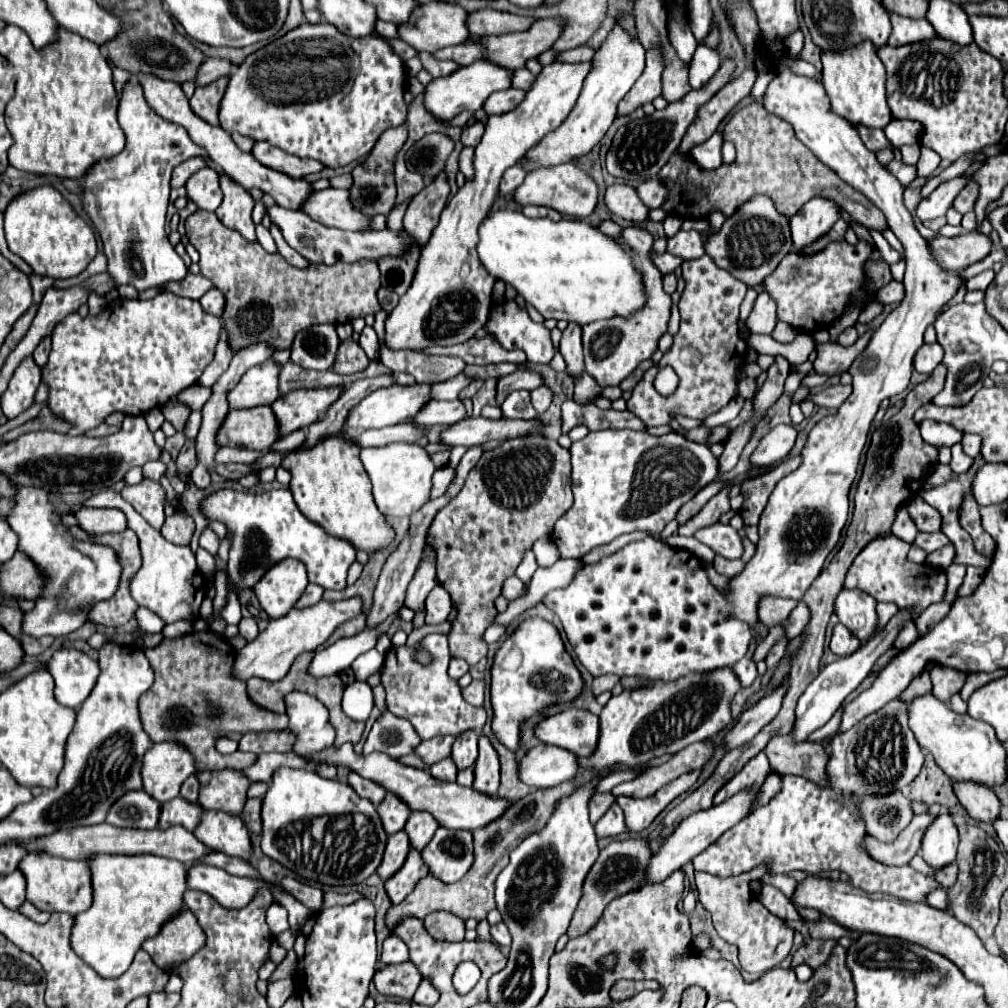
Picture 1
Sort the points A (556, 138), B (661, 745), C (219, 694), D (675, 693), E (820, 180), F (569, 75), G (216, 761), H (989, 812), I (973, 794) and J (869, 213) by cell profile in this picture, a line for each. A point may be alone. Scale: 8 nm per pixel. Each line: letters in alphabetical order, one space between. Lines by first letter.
A
B D
C G
E J
F
H I

